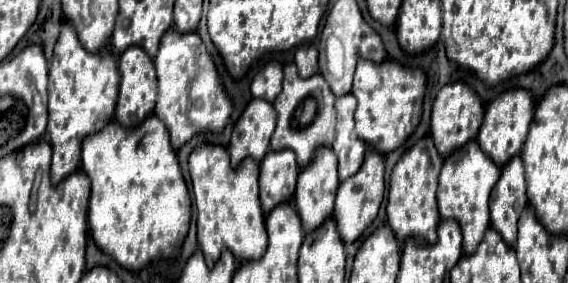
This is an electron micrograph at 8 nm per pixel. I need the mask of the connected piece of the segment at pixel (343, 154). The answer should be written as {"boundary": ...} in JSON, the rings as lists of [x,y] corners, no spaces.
{"boundary":[[[347,93],[335,99],[335,111],[337,111],[337,127],[335,127],[335,141],[333,151],[337,155],[339,163],[339,179],[345,181],[353,173],[359,171],[367,143],[363,139],[353,135],[353,113],[355,113],[355,95]]]}

